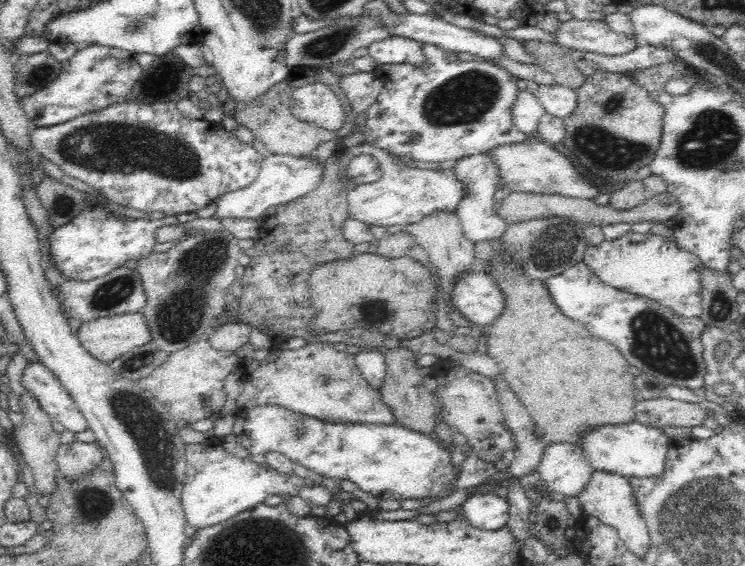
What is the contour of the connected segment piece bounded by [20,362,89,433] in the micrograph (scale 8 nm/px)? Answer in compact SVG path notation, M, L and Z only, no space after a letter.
M28 362L20 381L24 390L37 398L40 407L52 421L59 422L72 433L88 430L88 422L79 412L70 393L42 363Z

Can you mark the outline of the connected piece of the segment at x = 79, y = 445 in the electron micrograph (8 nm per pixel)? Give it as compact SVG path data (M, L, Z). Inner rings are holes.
M75 440L70 444L61 444L57 454L58 473L72 481L83 478L101 464L104 456L104 451L95 443Z

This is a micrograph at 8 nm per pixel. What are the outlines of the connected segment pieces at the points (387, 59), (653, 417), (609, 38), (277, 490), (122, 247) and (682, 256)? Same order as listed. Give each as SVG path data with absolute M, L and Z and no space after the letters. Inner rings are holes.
M390 36L372 43L368 54L382 64L412 64L422 67L425 61L422 43L401 36Z
M665 396L653 400L637 400L635 405L635 422L651 428L692 429L695 426L701 426L708 416L711 416L711 411L698 403L676 401Z
M571 19L560 24L552 33L560 45L568 49L592 51L618 56L632 52L639 41L632 35L618 34L602 21Z
M193 443L185 447L187 472L181 494L181 503L187 524L204 528L214 526L231 516L262 504L274 494L296 496L308 483L297 474L280 474L267 465L258 464L255 459L242 459L228 454L219 443L204 445Z
M88 207L64 226L56 227L48 236L49 263L62 271L66 279L89 281L107 275L115 268L124 267L126 260L143 259L153 253L155 232L166 226L167 218L115 218L104 213L102 207Z
M629 230L618 239L587 247L583 262L608 286L655 300L678 316L694 318L702 314L700 258L660 234Z

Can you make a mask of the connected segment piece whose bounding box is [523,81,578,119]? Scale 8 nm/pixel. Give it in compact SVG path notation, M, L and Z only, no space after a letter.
M530 81L523 82L523 84L544 107L544 112L557 114L557 117L561 119L574 112L578 102L575 90L560 85L542 86Z

